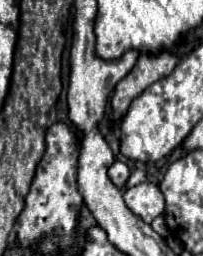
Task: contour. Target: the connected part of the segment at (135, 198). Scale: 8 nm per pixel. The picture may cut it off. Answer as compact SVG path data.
M143 182L143 184L137 184L133 188L127 188L123 192L123 200L125 200L127 208L147 224L155 216L159 216L163 212L163 208L165 208L163 194L151 182Z

